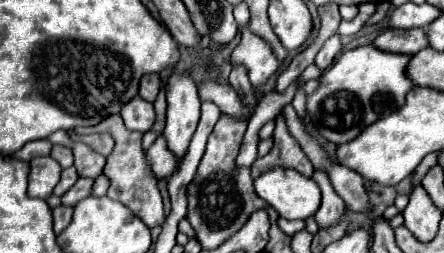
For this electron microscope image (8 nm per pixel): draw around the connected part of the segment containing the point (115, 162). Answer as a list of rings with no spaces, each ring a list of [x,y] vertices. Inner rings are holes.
[[[108,116],[108,120],[102,120],[100,124],[92,126],[92,128],[76,128],[74,132],[78,134],[94,134],[94,132],[108,132],[114,136],[116,146],[112,150],[112,154],[106,160],[104,166],[104,174],[110,178],[110,190],[108,196],[112,200],[122,202],[124,206],[128,206],[148,228],[160,226],[164,222],[164,210],[162,210],[162,198],[156,186],[156,178],[148,172],[148,164],[142,152],[142,132],[132,132],[124,126],[120,116]]]

